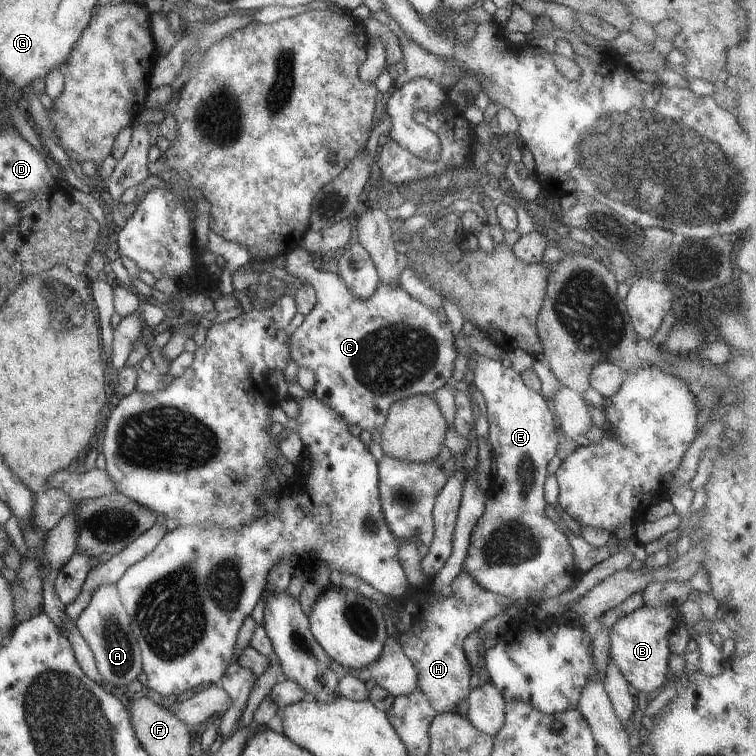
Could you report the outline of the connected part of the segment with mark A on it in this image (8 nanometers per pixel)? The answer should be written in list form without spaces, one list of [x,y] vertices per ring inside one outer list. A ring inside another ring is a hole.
[[[116,583],[100,584],[91,593],[87,606],[74,620],[86,645],[91,649],[96,669],[105,680],[108,688],[120,690],[125,694],[125,686],[142,671],[140,648],[131,632],[130,618],[122,605]]]

